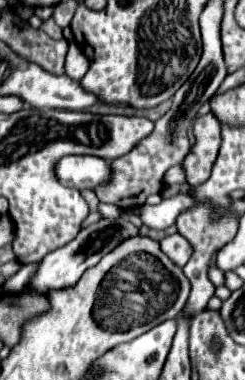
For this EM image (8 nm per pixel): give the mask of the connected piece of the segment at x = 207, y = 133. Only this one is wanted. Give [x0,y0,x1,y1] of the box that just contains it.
[181,112,221,186]

